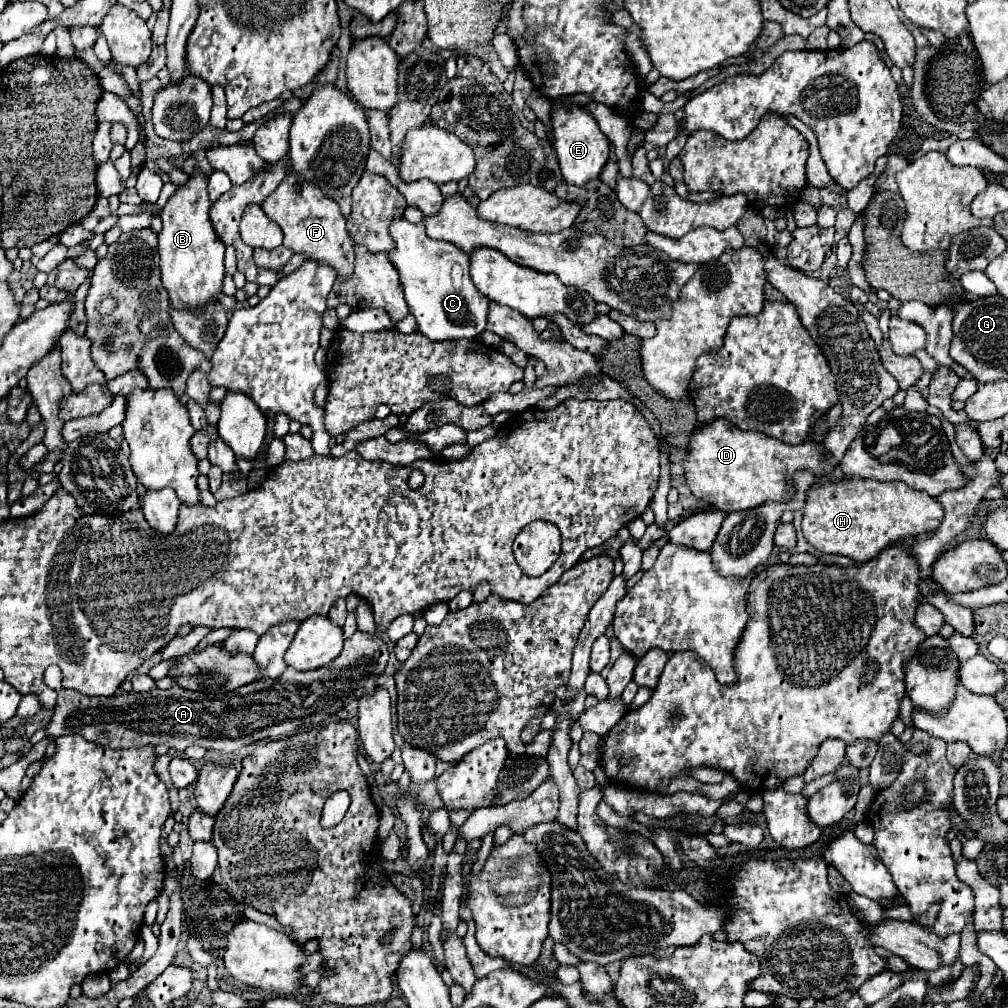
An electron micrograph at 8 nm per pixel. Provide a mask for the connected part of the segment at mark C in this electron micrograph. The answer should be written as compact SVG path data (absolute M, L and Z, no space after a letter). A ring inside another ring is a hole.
M404 216L392 220L388 230L394 240L388 258L398 270L406 304L418 322L418 330L434 342L480 336L486 330L490 300L472 284L468 254L450 242L428 238L424 224L412 224Z

